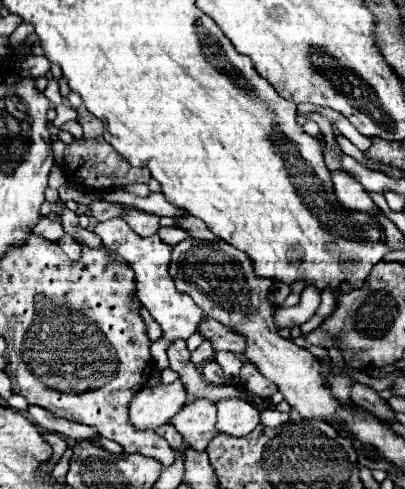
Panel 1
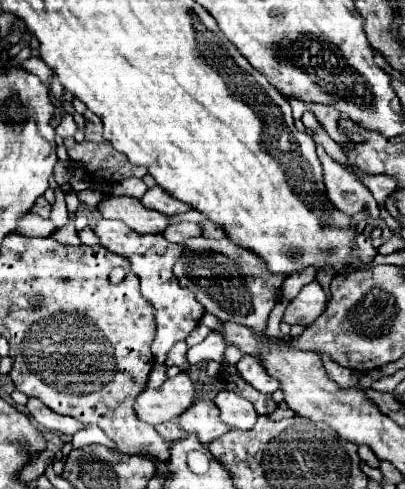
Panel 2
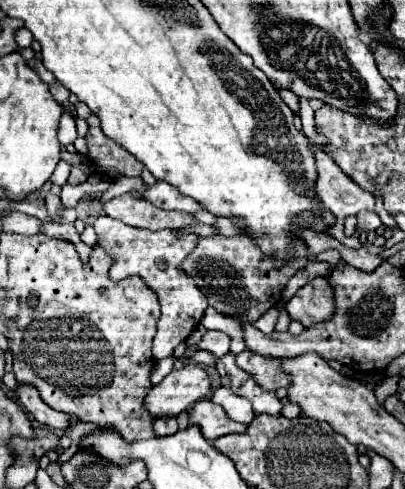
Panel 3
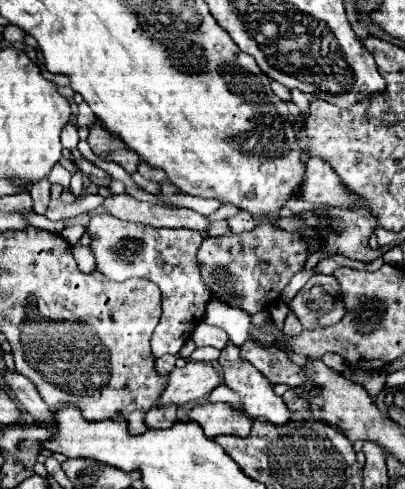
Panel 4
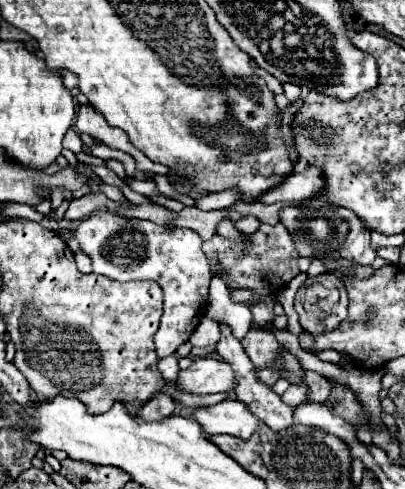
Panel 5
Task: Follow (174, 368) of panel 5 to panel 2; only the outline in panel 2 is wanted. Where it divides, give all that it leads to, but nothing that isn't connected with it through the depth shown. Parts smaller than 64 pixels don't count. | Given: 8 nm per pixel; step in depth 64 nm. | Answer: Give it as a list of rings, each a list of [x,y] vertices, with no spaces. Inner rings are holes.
[[[154,364],[152,372],[150,372],[148,388],[158,388],[158,386],[160,386],[160,382],[164,382],[164,380],[166,380],[166,372],[168,372],[166,364]]]

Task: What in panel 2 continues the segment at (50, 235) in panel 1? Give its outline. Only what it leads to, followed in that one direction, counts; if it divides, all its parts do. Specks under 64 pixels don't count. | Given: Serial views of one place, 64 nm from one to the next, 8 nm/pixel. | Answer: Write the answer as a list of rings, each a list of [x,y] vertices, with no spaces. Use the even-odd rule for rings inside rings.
[[[24,214],[18,220],[18,232],[24,236],[50,236],[56,226],[50,220],[44,220],[36,214]]]

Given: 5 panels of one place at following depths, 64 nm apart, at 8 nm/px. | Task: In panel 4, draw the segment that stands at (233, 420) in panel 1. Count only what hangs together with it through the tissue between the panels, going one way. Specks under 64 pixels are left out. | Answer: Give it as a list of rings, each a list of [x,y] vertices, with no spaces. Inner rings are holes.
[[[220,386],[220,388],[216,388],[214,392],[210,392],[210,396],[208,396],[208,402],[228,402],[228,404],[236,404],[236,408],[244,408],[242,404],[240,404],[240,398],[236,396],[236,392],[232,392],[228,386]]]

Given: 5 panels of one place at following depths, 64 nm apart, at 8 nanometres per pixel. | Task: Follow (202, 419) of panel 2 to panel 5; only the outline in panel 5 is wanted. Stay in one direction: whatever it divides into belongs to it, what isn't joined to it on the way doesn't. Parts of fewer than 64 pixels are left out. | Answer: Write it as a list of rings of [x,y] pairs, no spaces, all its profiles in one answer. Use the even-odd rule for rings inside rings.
[[[222,400],[213,406],[198,408],[194,419],[208,436],[230,434],[242,440],[248,440],[262,426],[262,420],[240,400]]]

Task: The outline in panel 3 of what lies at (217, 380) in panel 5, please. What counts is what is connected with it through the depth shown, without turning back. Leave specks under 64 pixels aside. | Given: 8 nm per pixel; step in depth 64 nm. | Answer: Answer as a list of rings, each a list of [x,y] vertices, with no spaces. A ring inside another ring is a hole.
[[[186,364],[182,370],[172,370],[158,386],[152,388],[144,402],[152,416],[178,416],[196,400],[202,400],[212,390],[210,376],[198,364]]]

